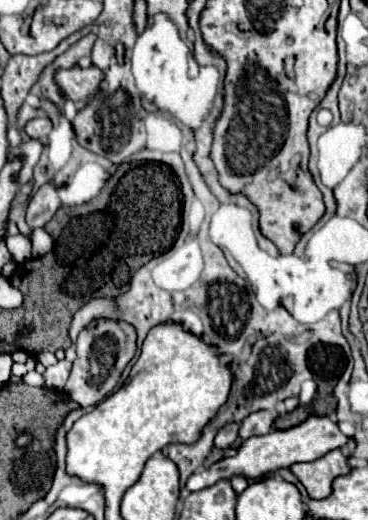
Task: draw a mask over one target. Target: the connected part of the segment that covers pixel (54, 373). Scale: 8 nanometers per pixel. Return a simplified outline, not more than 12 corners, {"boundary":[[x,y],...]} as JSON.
{"boundary":[[59,360],[45,372],[45,388],[63,388],[71,362]]}

